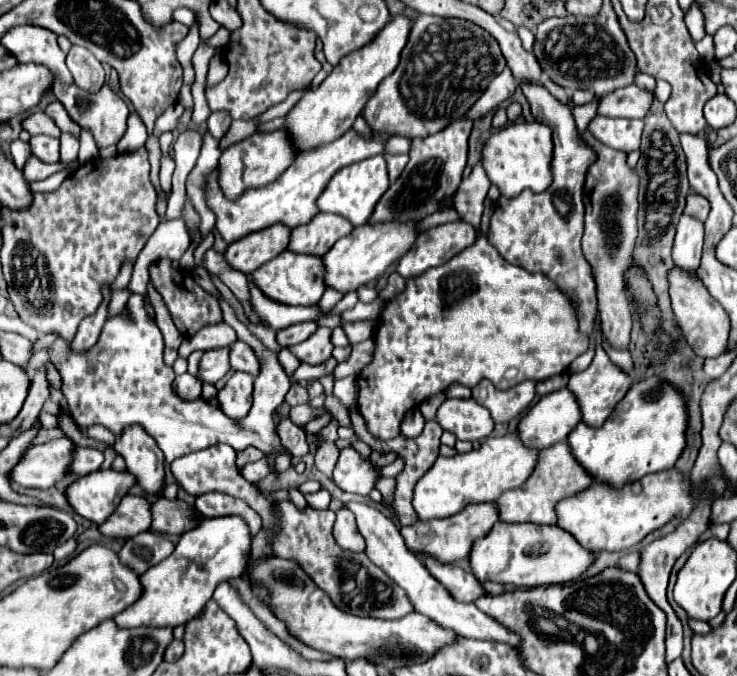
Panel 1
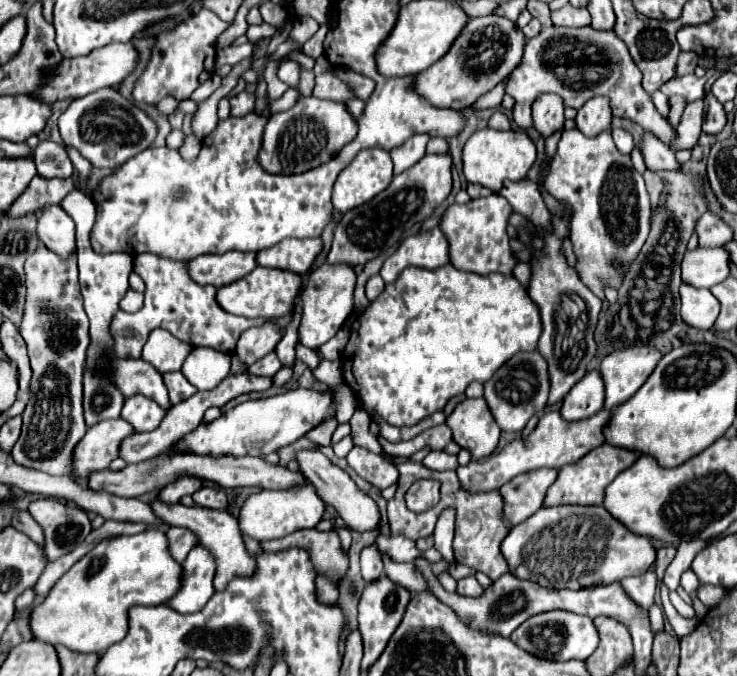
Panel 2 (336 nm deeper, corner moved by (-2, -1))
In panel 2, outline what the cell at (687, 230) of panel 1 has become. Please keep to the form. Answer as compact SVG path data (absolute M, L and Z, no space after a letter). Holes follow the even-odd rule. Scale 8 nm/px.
M688 284L680 286L680 298L682 298L682 320L700 330L708 330L714 326L718 314L720 314L720 302L712 296L710 290L696 290Z

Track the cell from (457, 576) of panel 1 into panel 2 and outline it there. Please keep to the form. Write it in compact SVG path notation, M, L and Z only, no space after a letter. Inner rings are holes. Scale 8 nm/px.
M300 450L296 454L296 462L298 462L298 470L304 478L308 478L308 482L312 482L316 486L316 490L320 490L320 494L324 494L324 500L334 506L340 514L340 518L358 532L364 532L366 528L374 528L380 522L380 512L376 508L376 502L366 496L350 478L348 472L344 472L342 468L334 466L320 450Z

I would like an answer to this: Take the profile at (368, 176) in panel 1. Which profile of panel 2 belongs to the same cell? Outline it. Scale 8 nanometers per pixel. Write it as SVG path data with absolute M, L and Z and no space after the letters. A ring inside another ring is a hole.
M368 148L360 152L338 176L334 184L332 204L340 212L348 212L376 194L380 194L392 182L392 160L386 150Z

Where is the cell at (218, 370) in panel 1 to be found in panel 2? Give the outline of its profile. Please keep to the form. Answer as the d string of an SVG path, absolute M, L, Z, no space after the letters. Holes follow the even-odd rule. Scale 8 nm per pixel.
M264 322L258 328L250 328L240 336L240 342L236 346L236 354L244 364L254 364L256 360L264 358L266 354L274 352L276 344L280 342L282 332L276 322Z

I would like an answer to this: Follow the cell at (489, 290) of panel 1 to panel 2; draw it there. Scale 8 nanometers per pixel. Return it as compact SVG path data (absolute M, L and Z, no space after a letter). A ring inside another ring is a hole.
M450 264L436 270L408 268L402 270L396 282L386 284L376 302L354 322L342 354L342 374L368 414L376 414L392 426L412 426L442 410L452 396L464 394L470 382L478 380L484 384L504 360L512 358L516 350L532 350L538 338L540 312L514 276L480 276L456 270Z

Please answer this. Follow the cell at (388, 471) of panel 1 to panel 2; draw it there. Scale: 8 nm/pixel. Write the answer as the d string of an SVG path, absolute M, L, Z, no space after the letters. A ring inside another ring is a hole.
M432 450L423 459L422 463L431 470L456 470L458 468L456 456L450 456L450 454L442 452L442 450Z

